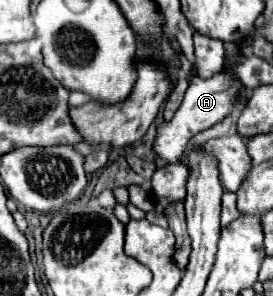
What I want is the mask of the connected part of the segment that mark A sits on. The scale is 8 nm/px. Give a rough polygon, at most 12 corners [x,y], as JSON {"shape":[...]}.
{"shape":[[192,79],[152,143],[180,163],[190,139],[232,111],[238,81]]}

